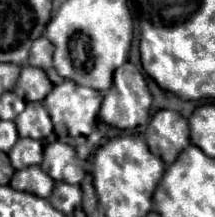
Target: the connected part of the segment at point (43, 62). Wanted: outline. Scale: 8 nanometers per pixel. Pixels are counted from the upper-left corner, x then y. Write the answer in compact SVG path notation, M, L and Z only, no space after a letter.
M47 37L35 39L29 51L29 65L47 71L53 65L53 51L55 47L51 45L51 41L47 41Z

